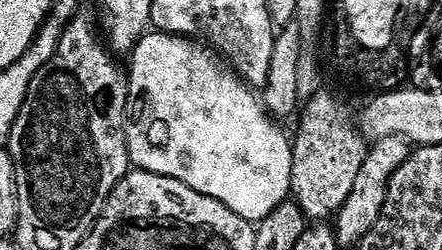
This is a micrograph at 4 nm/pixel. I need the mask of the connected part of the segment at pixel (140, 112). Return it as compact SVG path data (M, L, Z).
M147 32L129 55L130 95L126 101L126 147L131 163L172 180L188 184L212 200L220 200L236 216L259 224L291 197L291 139L277 126L253 89L211 47L193 38Z

